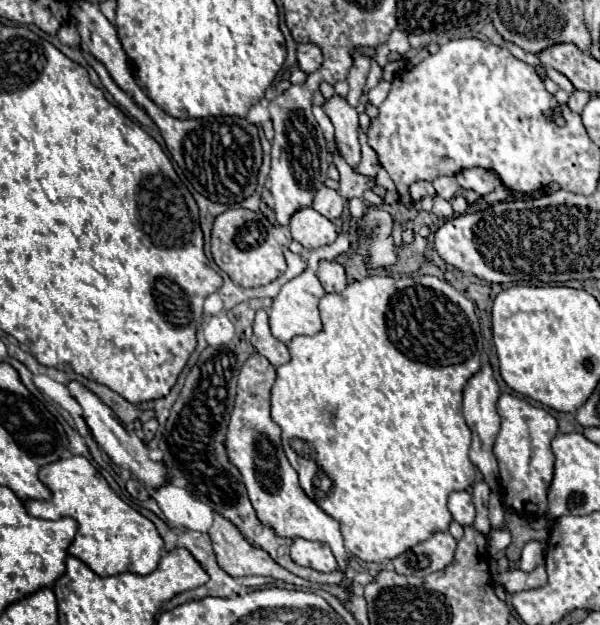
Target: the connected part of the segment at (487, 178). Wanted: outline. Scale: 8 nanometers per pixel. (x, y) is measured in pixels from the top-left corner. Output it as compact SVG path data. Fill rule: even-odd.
M468 168L462 170L460 174L456 174L456 180L462 188L466 190L474 190L478 196L486 196L490 192L494 192L500 186L500 180L494 172L486 170L486 168Z

